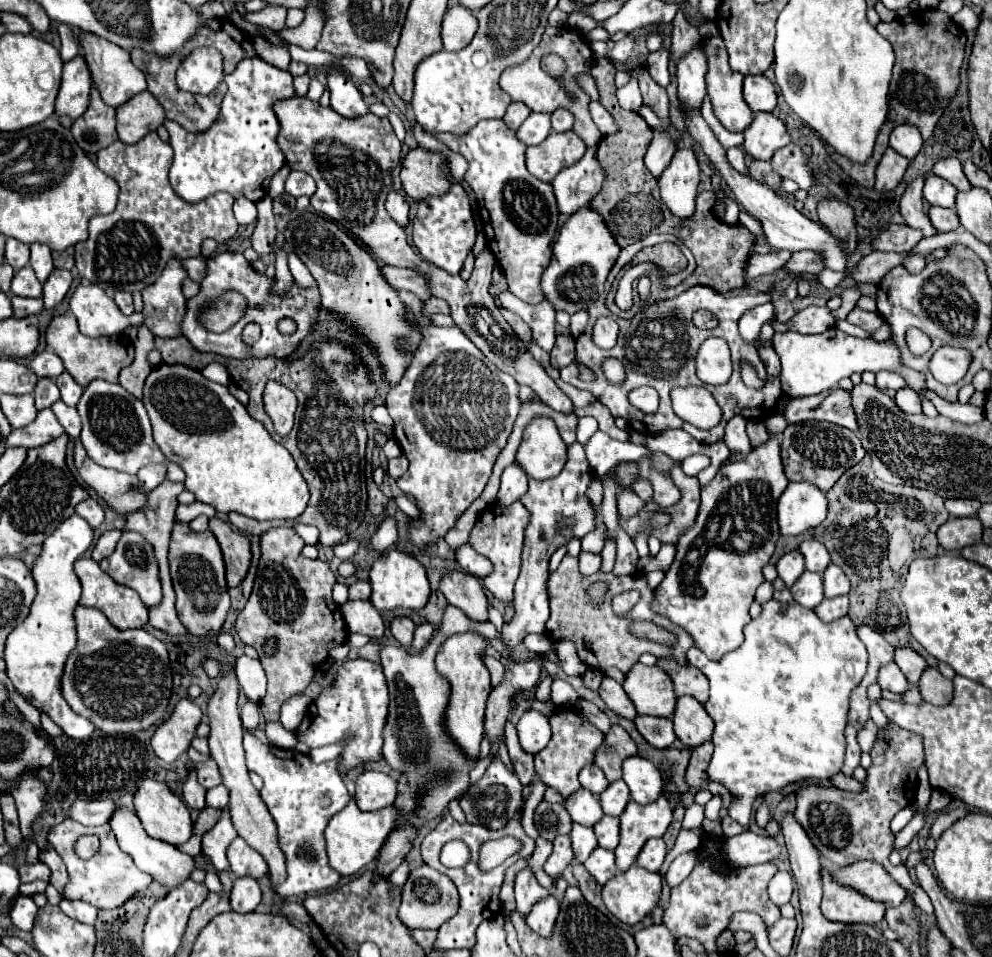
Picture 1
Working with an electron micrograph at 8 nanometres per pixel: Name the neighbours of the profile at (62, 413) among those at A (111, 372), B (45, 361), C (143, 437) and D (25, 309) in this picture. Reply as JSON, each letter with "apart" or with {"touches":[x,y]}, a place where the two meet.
{"A":"apart","B":"apart","C":{"touches":[81,421]},"D":"apart"}

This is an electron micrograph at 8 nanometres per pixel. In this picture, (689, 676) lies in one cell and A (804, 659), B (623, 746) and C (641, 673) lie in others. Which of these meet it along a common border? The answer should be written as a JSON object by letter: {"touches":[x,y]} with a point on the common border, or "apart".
{"A":{"touches":[704,675]},"B":"apart","C":{"touches":[670,679]}}

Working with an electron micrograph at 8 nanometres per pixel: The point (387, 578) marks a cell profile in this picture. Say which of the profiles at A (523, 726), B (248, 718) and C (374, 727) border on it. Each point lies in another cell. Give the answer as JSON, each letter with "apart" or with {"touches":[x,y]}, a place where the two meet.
{"A":"apart","B":"apart","C":"apart"}

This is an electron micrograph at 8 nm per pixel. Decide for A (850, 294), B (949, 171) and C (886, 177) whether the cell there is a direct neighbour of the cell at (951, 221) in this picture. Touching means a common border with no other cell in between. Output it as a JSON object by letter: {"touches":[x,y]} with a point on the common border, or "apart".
{"A":"apart","B":"apart","C":"apart"}

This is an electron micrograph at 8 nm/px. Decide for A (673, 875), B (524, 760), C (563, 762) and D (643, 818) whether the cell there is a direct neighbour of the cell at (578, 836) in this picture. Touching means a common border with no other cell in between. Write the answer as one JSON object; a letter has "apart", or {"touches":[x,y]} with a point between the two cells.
{"A":"apart","B":"apart","C":"apart","D":"apart"}

